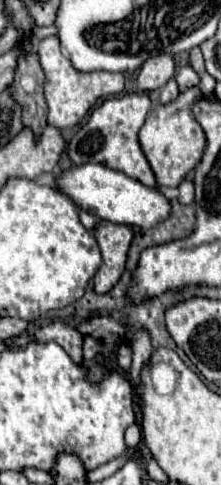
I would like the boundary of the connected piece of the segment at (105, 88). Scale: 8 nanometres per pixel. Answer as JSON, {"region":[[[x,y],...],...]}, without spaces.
{"region":[[[49,36],[39,42],[37,46],[39,64],[45,72],[45,100],[49,106],[49,124],[57,126],[61,130],[75,126],[91,108],[93,104],[111,94],[119,94],[125,86],[125,78],[119,72],[107,72],[107,70],[95,70],[95,72],[79,72],[71,66],[69,58],[61,50],[61,42],[57,36]]]}

